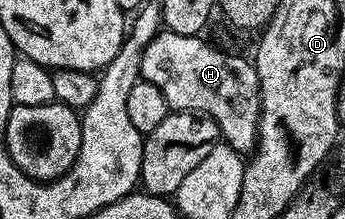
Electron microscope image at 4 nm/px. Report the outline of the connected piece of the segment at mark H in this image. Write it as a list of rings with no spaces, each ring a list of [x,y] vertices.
[[[161,31],[151,40],[149,47],[145,47],[139,76],[142,80],[153,83],[153,87],[157,87],[157,91],[165,95],[168,110],[201,113],[204,117],[211,117],[219,124],[222,140],[230,148],[236,149],[240,155],[250,154],[257,145],[261,111],[259,80],[255,66],[248,58],[246,61],[235,53],[226,53],[225,50],[218,49],[217,46],[203,40],[202,36],[190,37]]]

